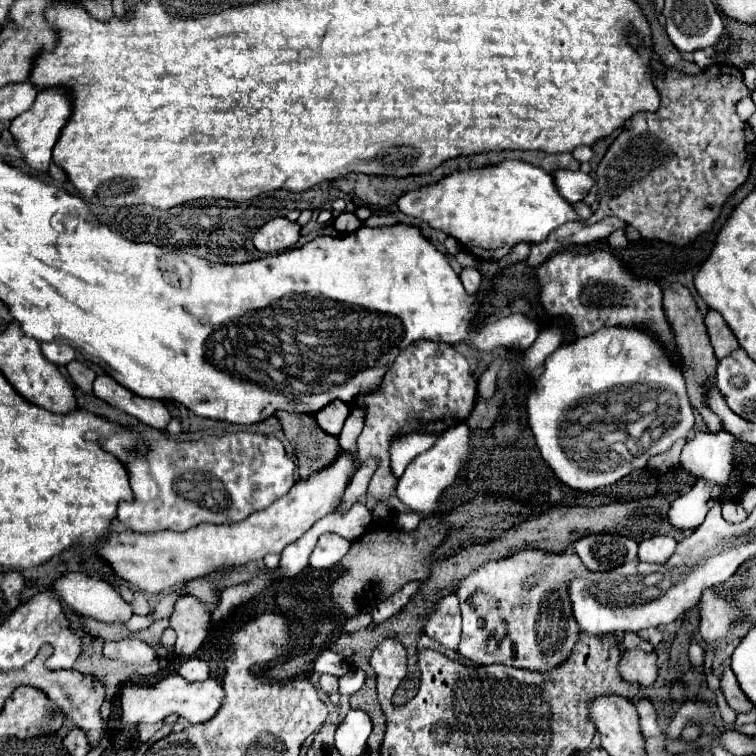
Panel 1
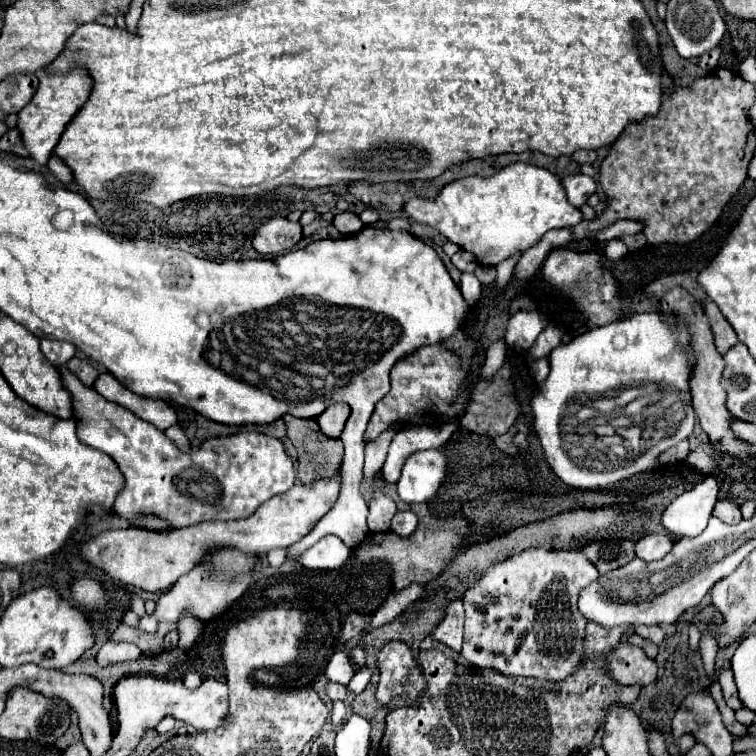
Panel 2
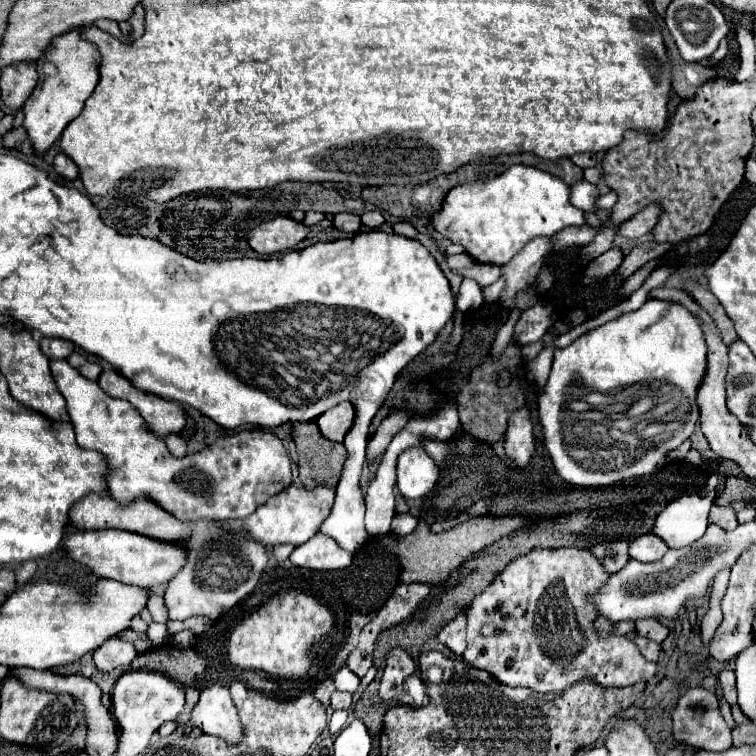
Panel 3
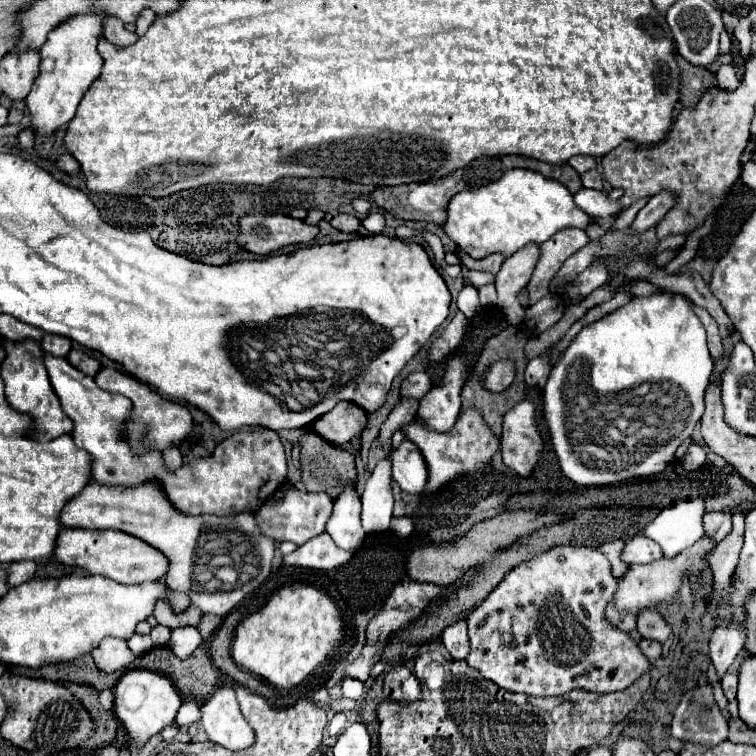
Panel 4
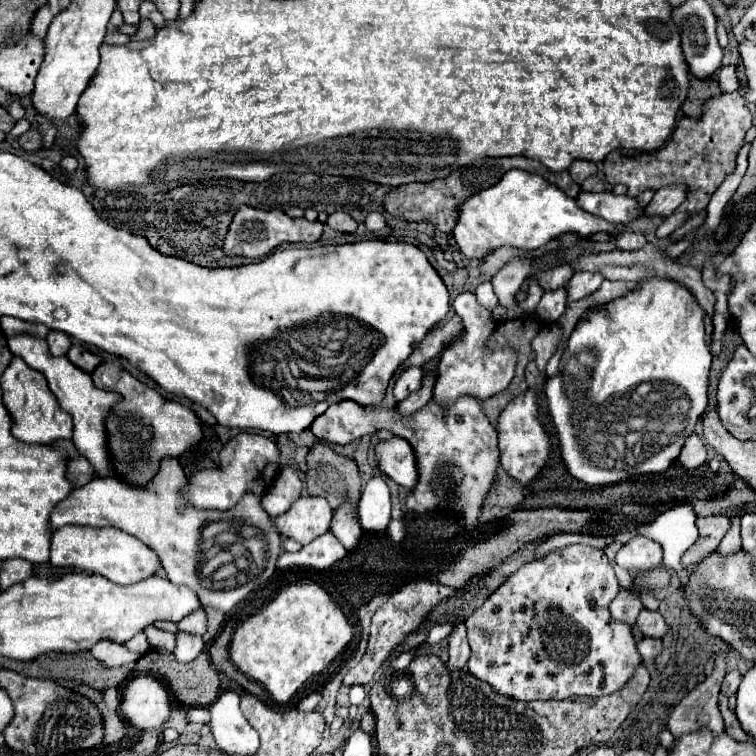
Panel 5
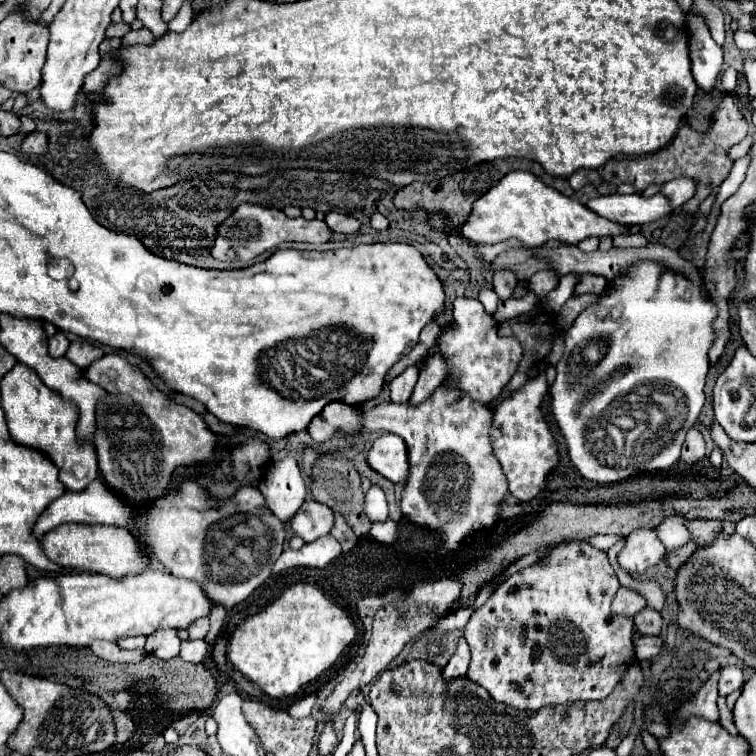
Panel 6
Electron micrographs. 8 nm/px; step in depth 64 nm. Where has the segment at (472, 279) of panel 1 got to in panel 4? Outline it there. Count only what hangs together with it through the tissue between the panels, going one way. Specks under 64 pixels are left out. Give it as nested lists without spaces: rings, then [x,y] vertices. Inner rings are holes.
[[[466,284],[460,294],[458,294],[458,300],[456,300],[456,306],[460,312],[464,312],[468,318],[476,318],[476,322],[480,320],[480,300],[478,300],[478,288],[472,286],[472,284]]]

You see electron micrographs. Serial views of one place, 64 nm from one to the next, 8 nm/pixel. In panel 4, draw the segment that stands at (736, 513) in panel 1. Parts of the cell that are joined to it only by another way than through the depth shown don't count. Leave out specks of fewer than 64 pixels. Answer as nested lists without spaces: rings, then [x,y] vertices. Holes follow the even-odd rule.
[[[708,512],[704,516],[706,534],[714,536],[716,542],[724,540],[732,532],[732,514],[730,512]]]

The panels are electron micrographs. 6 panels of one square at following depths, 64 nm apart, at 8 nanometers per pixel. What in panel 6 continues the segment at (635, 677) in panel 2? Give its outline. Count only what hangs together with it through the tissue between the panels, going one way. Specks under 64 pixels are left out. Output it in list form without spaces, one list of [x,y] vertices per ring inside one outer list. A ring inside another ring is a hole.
[[[580,542],[556,546],[542,562],[508,576],[506,582],[474,610],[464,628],[464,638],[472,652],[466,676],[484,686],[494,700],[520,710],[606,698],[636,660],[632,644],[634,622],[630,618],[616,616],[610,610],[610,602],[618,588],[620,584],[606,552]]]

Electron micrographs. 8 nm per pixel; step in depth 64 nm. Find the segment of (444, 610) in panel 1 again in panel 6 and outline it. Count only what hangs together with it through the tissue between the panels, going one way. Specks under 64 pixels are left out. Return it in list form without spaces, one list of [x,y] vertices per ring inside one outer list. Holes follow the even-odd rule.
[[[460,638],[456,644],[456,652],[452,654],[450,662],[444,666],[444,678],[452,680],[458,676],[464,676],[468,670],[468,662],[470,662],[470,648],[468,648],[466,640]]]

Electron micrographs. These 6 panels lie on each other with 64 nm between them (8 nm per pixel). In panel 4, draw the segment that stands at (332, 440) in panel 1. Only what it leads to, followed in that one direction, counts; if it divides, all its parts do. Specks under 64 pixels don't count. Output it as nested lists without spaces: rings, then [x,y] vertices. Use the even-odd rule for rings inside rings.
[[[306,430],[300,438],[300,470],[308,492],[328,492],[332,498],[342,492],[342,484],[356,482],[354,456],[334,448],[314,430]]]

